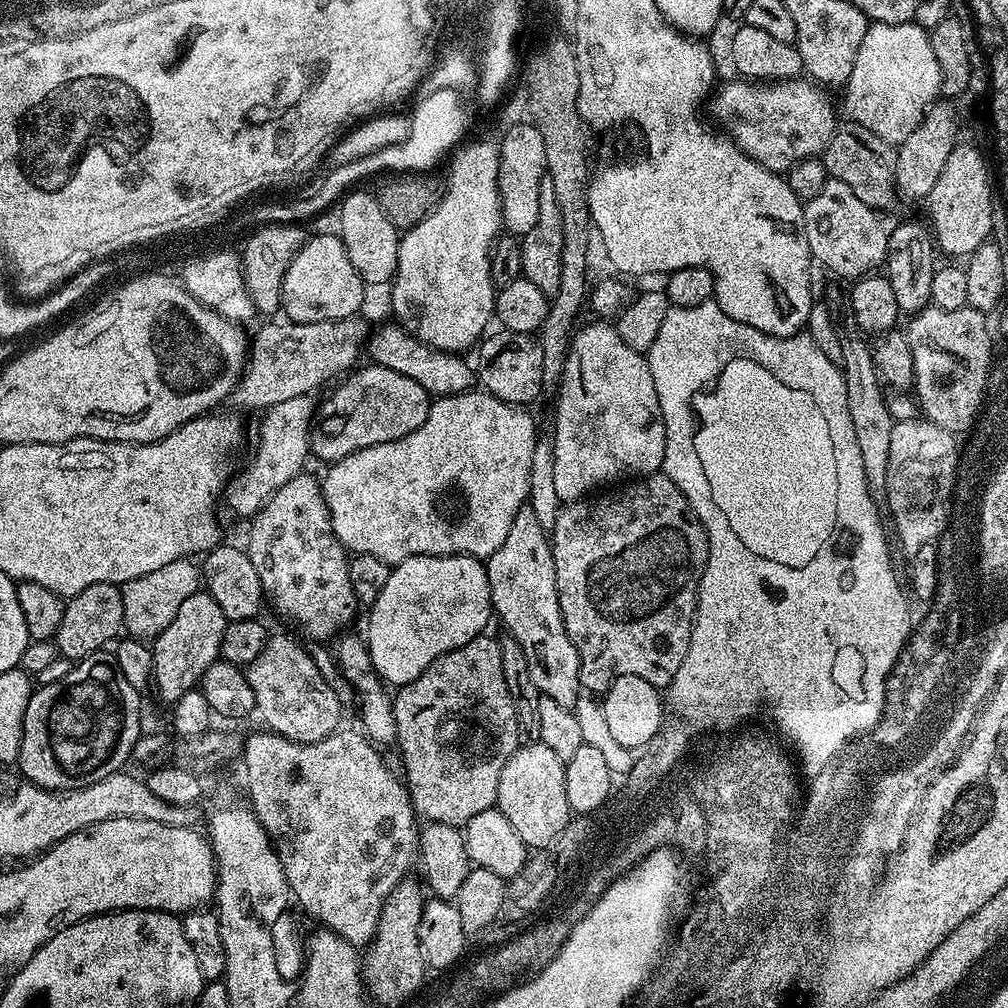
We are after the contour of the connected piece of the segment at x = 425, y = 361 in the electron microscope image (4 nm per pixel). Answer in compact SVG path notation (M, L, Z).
M389 322L377 332L375 329L368 336L366 356L367 354L369 356L367 359L371 363L380 364L390 370L398 370L398 374L406 374L406 378L414 378L414 382L418 382L418 386L422 386L422 390L426 390L432 398L467 392L478 380L473 365L469 361L467 364L463 355L431 348L421 340L414 339L395 322Z

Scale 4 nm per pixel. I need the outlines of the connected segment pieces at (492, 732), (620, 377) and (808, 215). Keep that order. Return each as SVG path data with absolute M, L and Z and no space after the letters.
M488 634L475 636L470 642L466 642L466 646L458 646L454 650L442 654L434 662L430 662L430 666L426 666L426 670L422 670L417 680L412 680L409 684L403 685L397 692L400 693L395 693L392 701L397 728L395 743L398 747L400 746L400 752L404 755L402 779L407 787L408 797L412 800L413 812L419 814L428 822L440 821L450 825L463 826L467 824L470 818L474 818L474 814L478 814L482 810L495 808L496 799L498 798L498 778L500 777L502 766L506 766L508 759L514 755L517 748L521 747L522 744L520 723L516 717L516 703L512 701L512 695L506 686L506 678L502 678L502 650L500 649L500 640L496 638L491 640Z
M596 323L600 324L588 324L585 328L580 326L573 331L564 378L558 385L558 395L554 400L554 485L561 502L583 500L589 494L607 489L617 482L657 475L664 467L666 426L658 406L658 390L654 390L654 377L650 375L645 353L626 346L615 323Z
M829 178L822 190L804 204L804 229L813 257L847 282L875 273L879 269L876 267L888 259L889 234L889 229L876 216L879 216L877 209L866 206L846 182Z

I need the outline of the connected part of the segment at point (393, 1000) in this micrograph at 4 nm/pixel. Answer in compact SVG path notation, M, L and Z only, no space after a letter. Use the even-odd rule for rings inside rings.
M405 878L388 896L378 918L376 936L363 953L362 971L367 991L371 995L373 992L384 1004L404 1004L424 984L426 965L424 951L420 949L418 926L422 922L425 903L426 896L420 893L419 886L412 878Z

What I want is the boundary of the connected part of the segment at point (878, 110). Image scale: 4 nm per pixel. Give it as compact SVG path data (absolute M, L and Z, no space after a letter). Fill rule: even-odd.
M869 23L866 30L866 38L862 38L862 46L858 46L858 54L854 58L854 70L850 70L850 78L846 85L848 93L844 96L844 104L848 107L848 112L855 123L861 124L866 130L870 130L874 134L878 134L878 138L882 138L887 144L899 146L906 138L910 138L910 134L914 134L914 130L918 130L918 126L924 121L924 116L933 104L937 103L938 97L942 92L942 81L940 78L940 67L938 66L938 58L934 58L934 46L929 29L920 27L919 24L878 24Z

